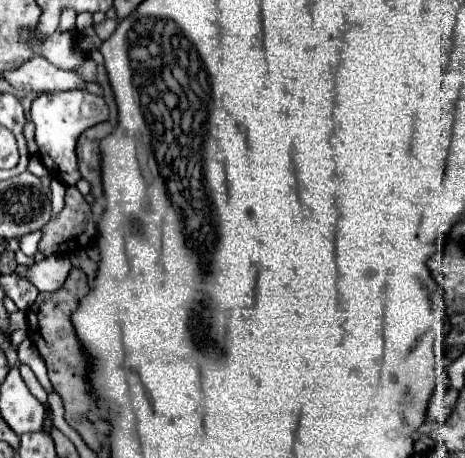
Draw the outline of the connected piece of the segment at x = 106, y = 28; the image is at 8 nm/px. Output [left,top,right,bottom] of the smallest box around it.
[94,18,116,41]

